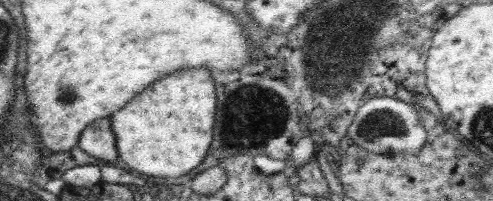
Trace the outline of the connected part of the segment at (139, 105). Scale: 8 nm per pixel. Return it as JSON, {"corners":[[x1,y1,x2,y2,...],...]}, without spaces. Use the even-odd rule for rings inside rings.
{"corners":[[205,68,172,72,147,86,121,110,88,124,80,132,78,147,106,163,125,162,143,176,183,176,203,162,213,140,215,84]]}

